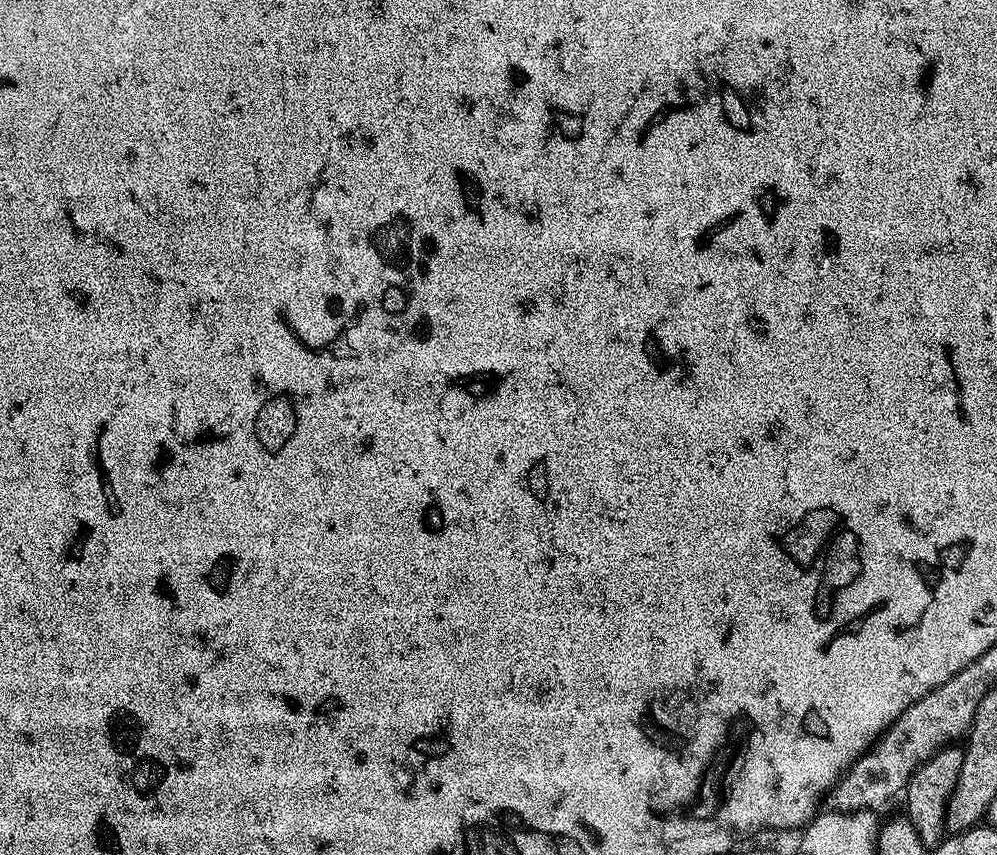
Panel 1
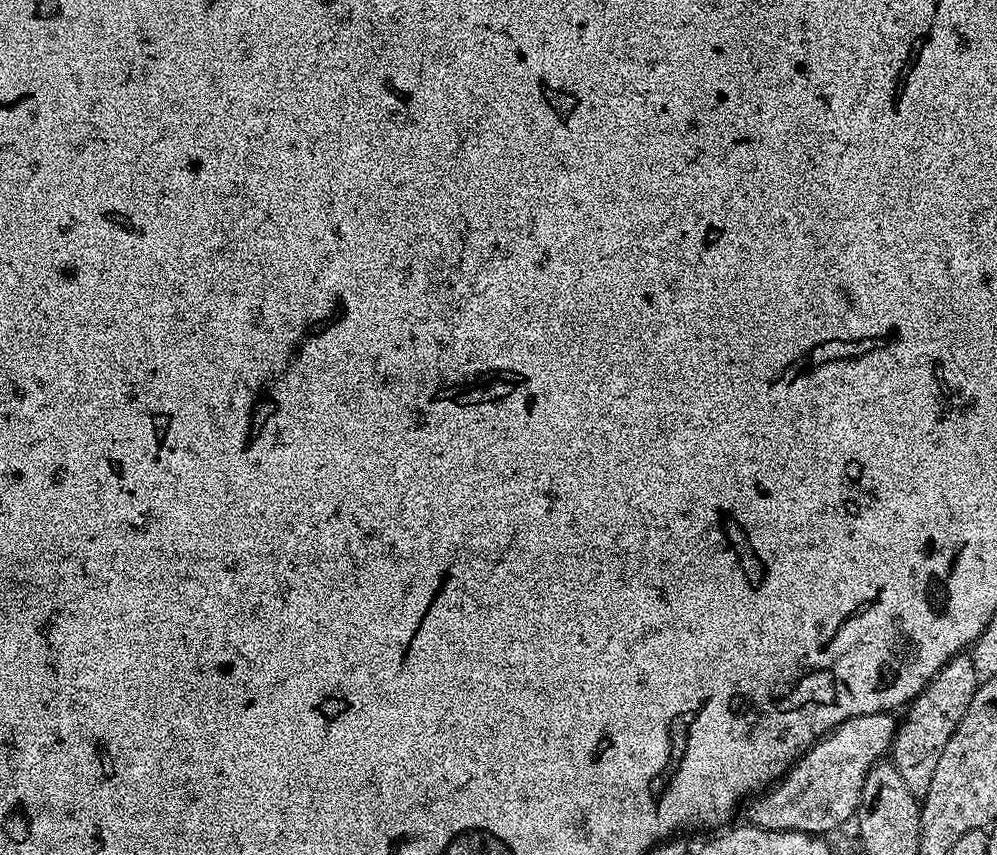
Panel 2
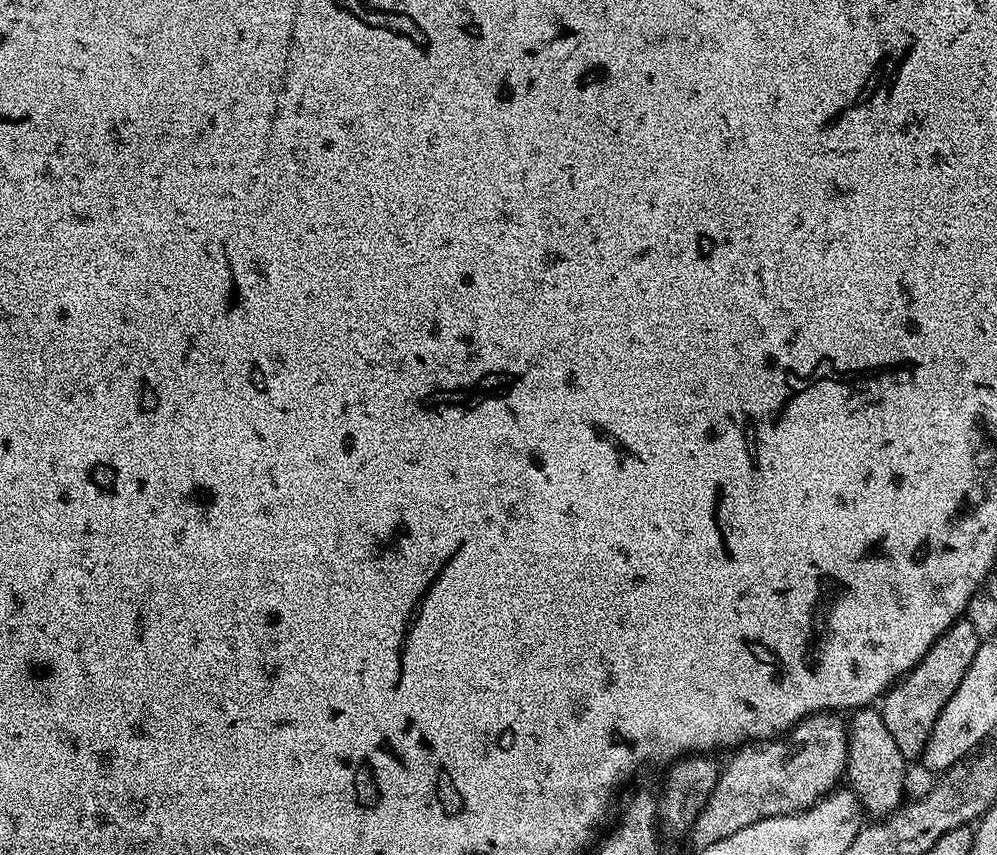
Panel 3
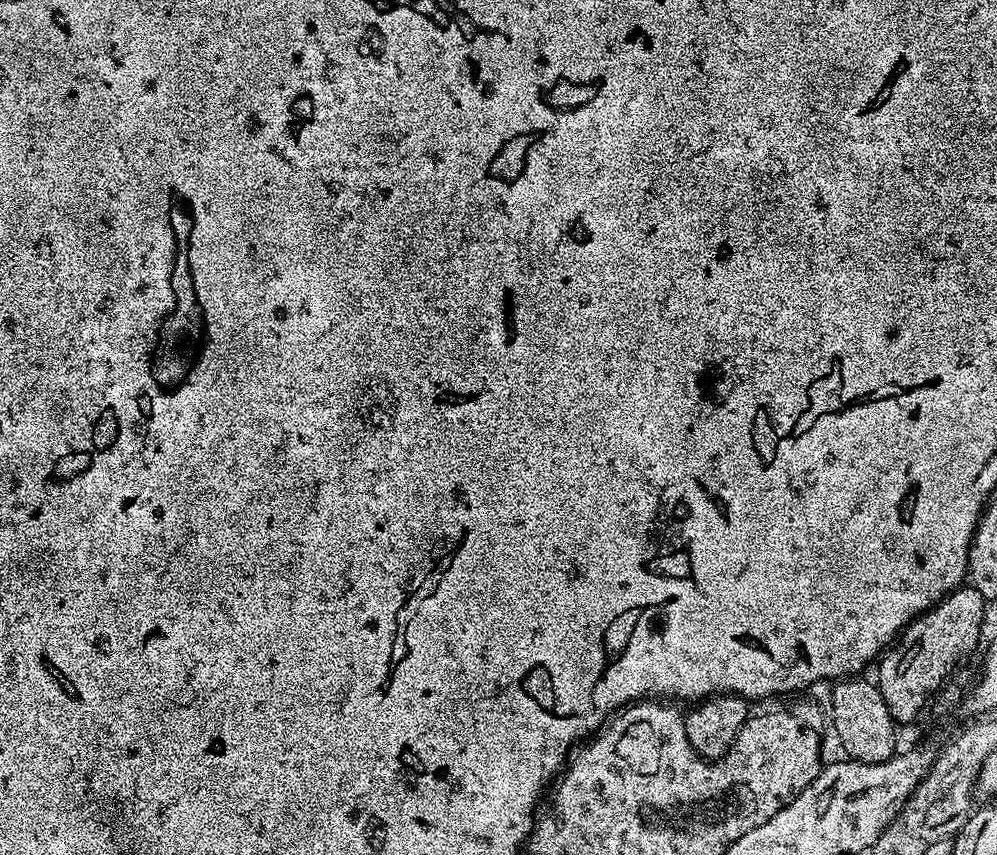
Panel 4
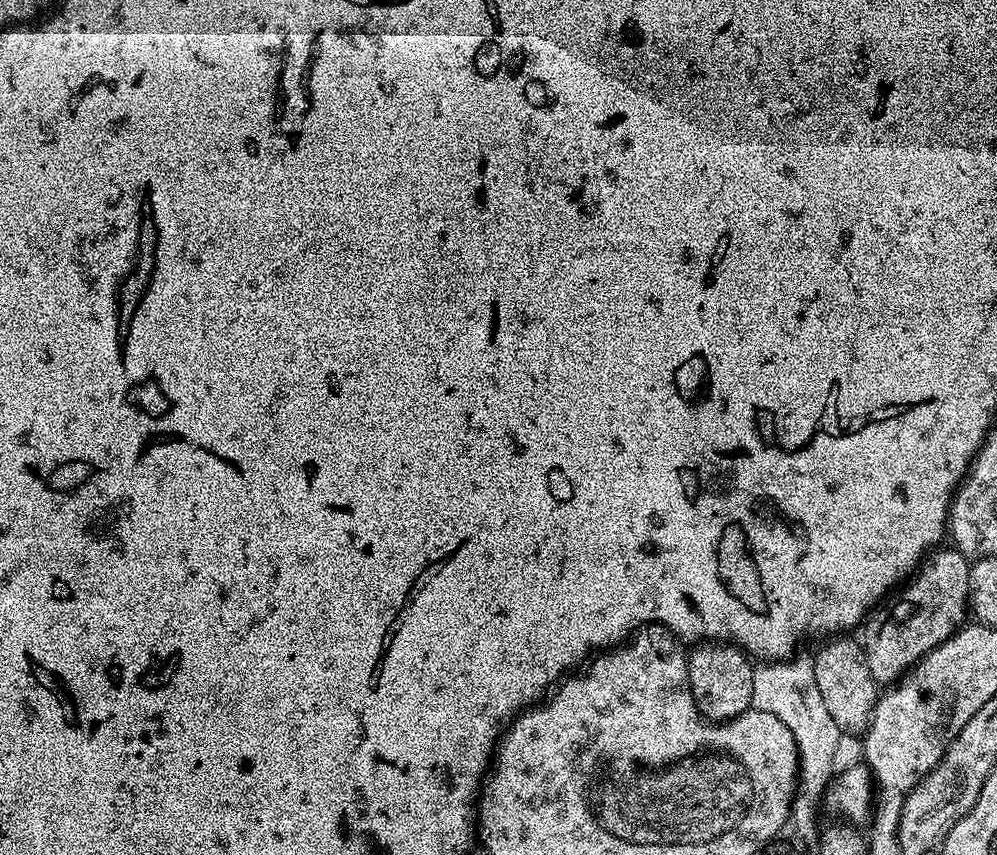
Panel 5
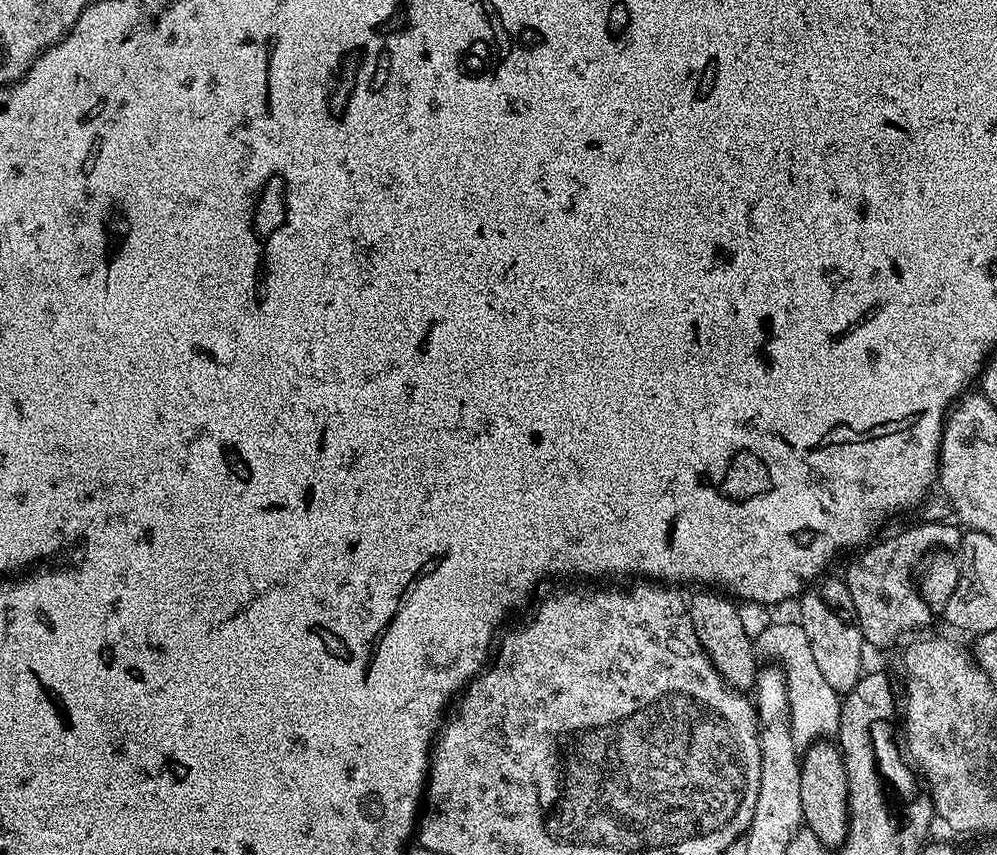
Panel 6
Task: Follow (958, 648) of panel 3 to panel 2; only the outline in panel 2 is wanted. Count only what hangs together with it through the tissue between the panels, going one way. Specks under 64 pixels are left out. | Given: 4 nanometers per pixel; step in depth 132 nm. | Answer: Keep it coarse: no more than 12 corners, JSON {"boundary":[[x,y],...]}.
{"boundary":[[971,655],[946,662],[907,705],[890,760],[910,794],[938,758],[981,683]]}

